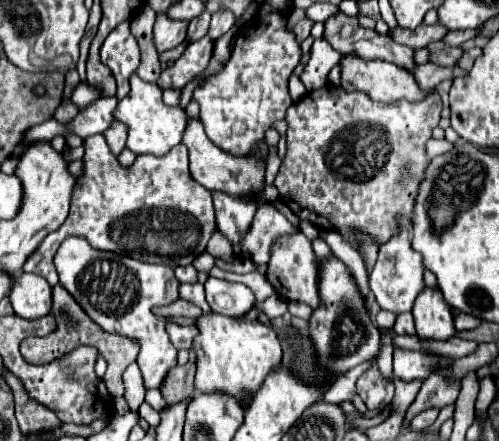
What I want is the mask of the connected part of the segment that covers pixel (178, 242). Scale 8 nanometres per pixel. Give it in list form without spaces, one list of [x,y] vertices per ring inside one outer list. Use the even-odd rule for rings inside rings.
[[[95,134],[85,140],[85,176],[75,188],[67,220],[45,236],[39,248],[23,264],[25,272],[43,276],[51,286],[59,282],[53,256],[65,236],[85,236],[93,248],[131,256],[143,262],[167,266],[187,266],[207,246],[215,230],[211,192],[197,184],[189,172],[189,154],[183,144],[165,156],[143,154],[131,166],[121,166],[111,154],[105,136]]]

